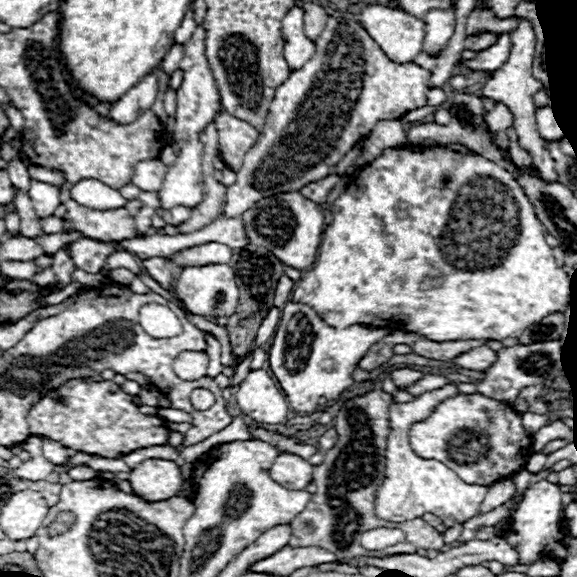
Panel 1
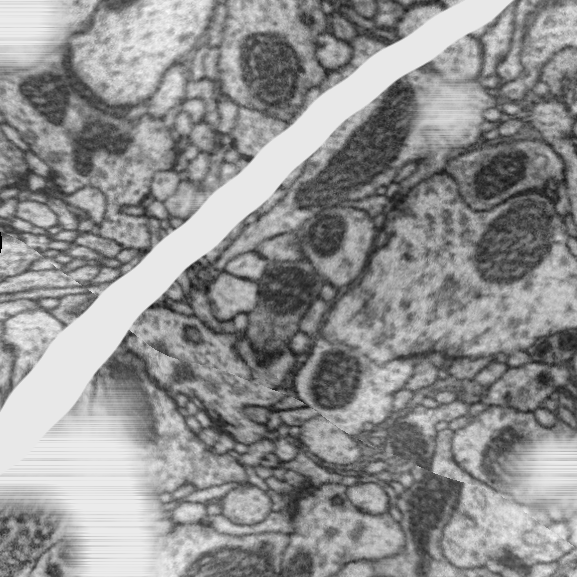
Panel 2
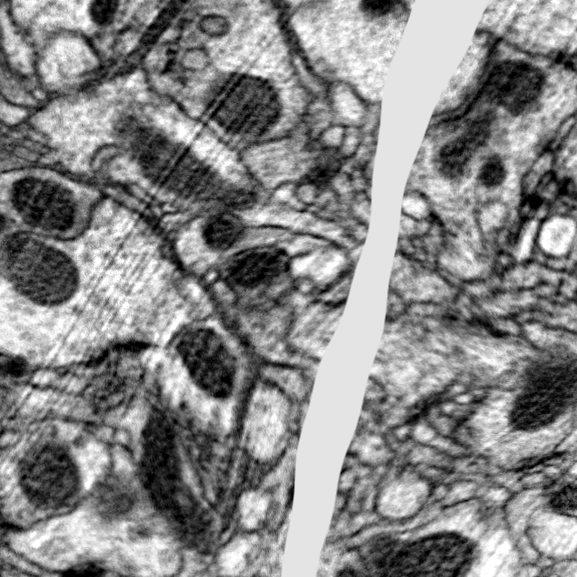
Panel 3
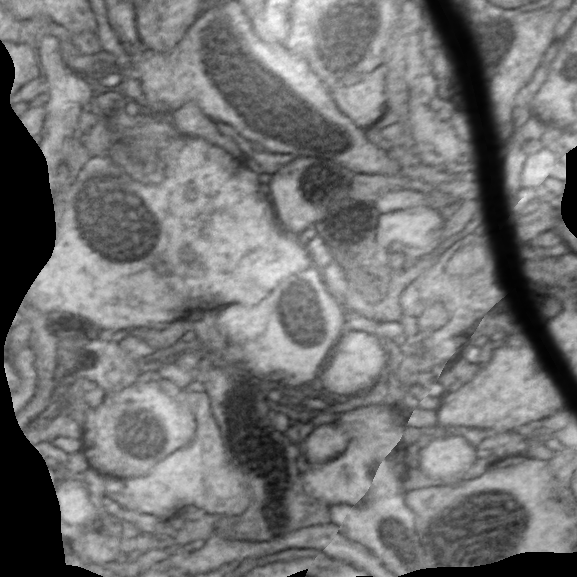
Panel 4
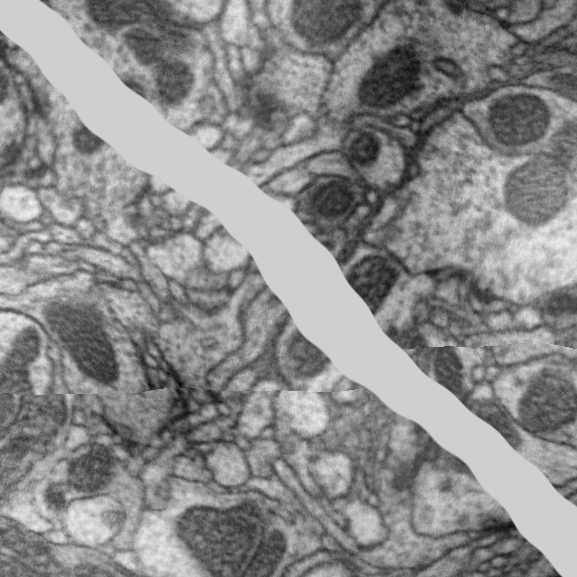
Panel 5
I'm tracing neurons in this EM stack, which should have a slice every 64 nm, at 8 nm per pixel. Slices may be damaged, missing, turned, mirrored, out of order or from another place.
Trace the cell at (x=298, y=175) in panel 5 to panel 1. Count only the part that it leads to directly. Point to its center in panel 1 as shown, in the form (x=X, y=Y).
(x=213, y=252)

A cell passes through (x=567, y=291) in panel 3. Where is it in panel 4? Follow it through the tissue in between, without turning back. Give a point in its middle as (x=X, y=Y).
(x=526, y=229)

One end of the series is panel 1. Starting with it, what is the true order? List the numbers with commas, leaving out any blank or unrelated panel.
1, 4, 2, 3, 5

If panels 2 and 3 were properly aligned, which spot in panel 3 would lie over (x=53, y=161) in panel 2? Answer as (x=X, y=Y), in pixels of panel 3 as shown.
(x=524, y=163)

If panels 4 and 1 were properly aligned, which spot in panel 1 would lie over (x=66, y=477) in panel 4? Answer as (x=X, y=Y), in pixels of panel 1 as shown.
(x=547, y=479)

